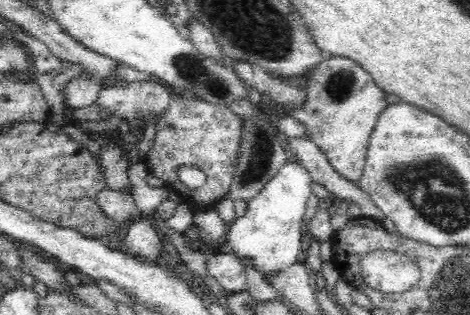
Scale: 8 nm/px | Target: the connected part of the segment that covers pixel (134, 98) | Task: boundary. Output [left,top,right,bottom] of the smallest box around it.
[95,82,171,129]

